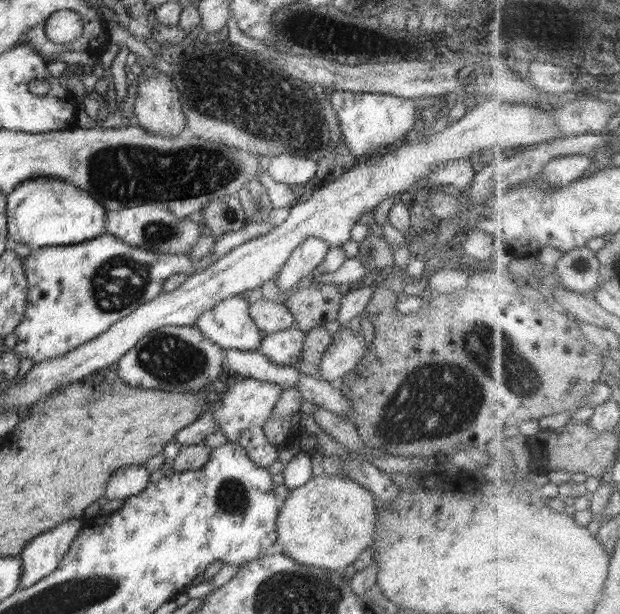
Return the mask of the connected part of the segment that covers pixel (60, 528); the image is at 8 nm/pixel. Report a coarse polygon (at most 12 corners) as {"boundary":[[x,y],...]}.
{"boundary":[[70,519],[30,540],[19,555],[20,588],[57,570],[86,524]]}

